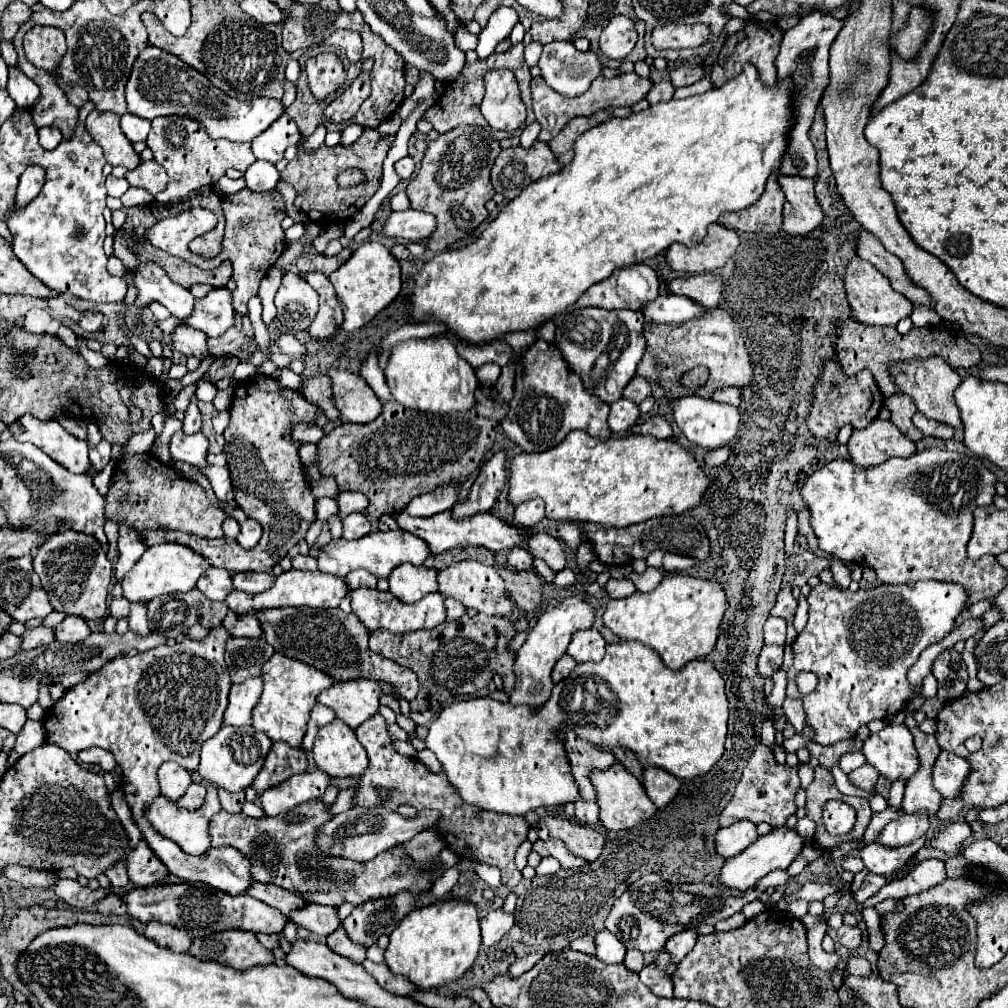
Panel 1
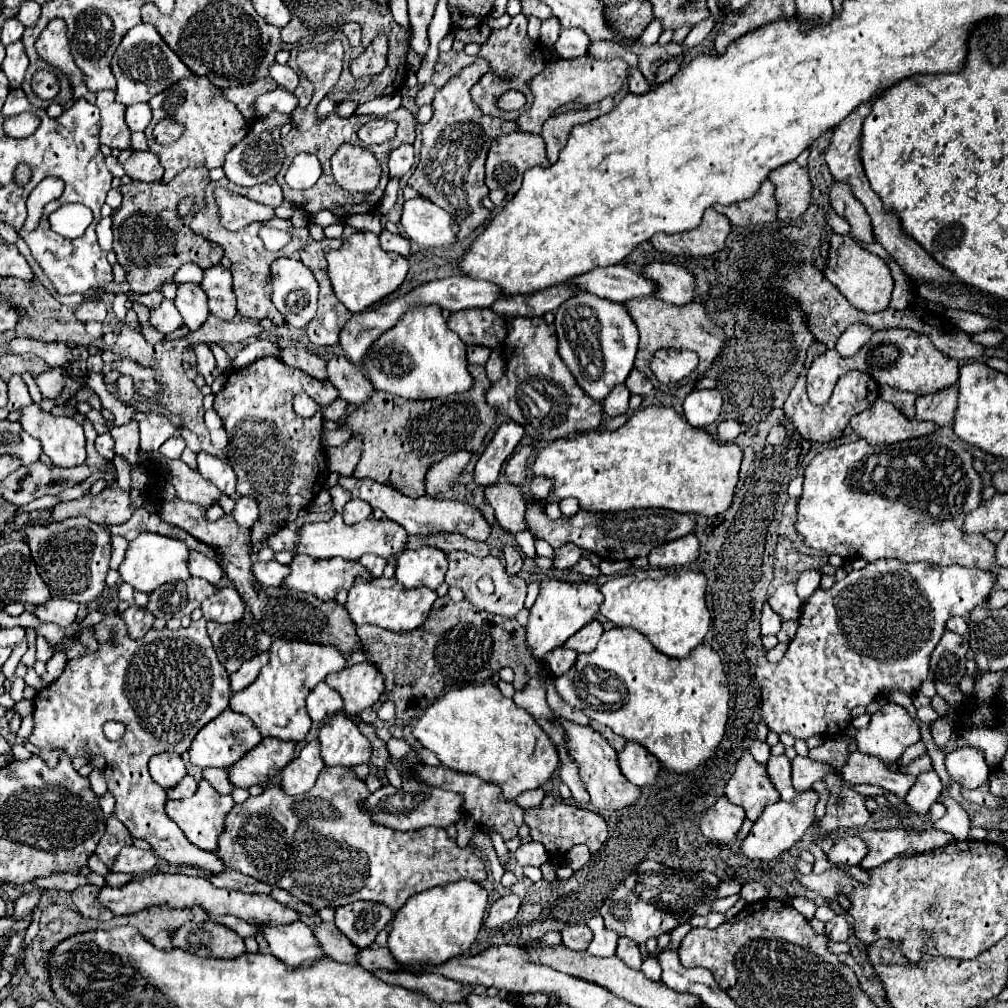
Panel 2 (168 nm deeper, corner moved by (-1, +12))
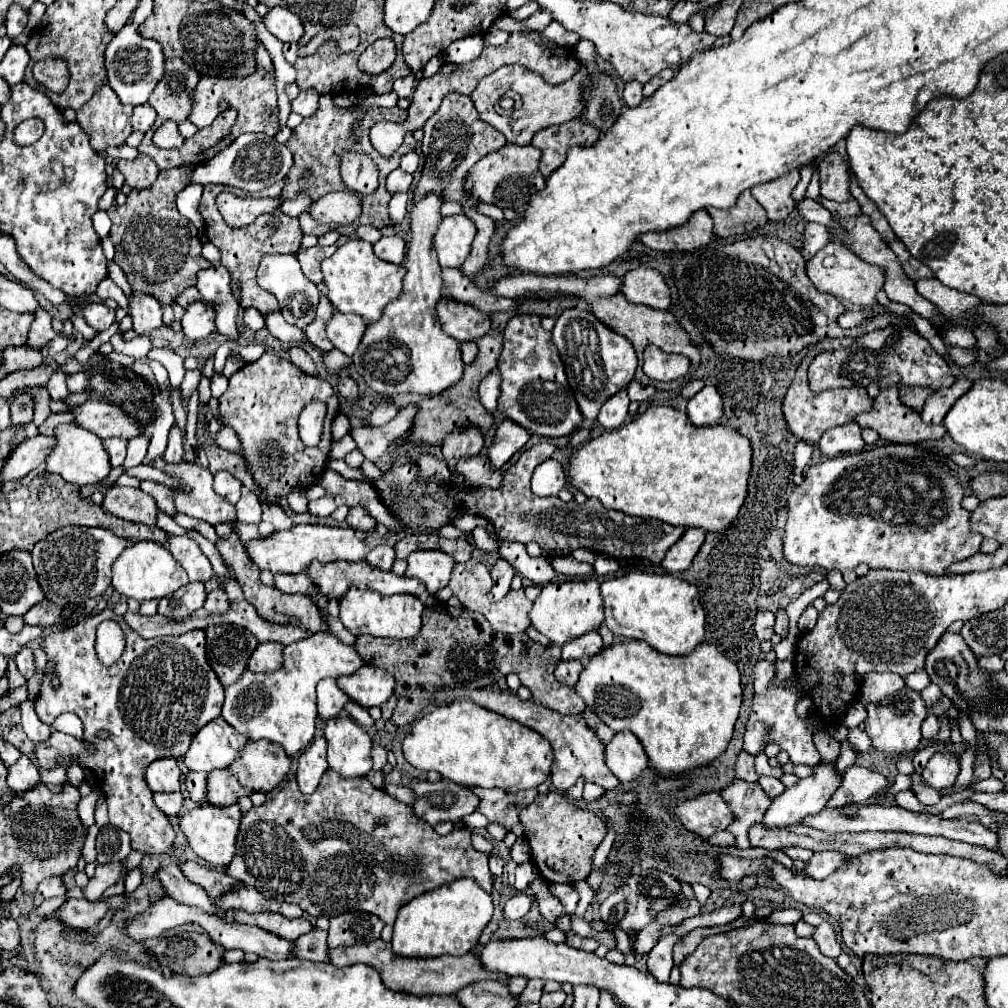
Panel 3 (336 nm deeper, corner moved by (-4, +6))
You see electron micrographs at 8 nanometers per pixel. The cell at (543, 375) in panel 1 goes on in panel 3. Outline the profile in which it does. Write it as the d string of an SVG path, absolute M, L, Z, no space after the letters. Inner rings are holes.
M516 314L504 330L504 350L498 358L498 370L502 374L498 410L532 434L560 438L580 428L584 418L574 402L574 392L570 390L550 332L542 328L540 320L534 314Z

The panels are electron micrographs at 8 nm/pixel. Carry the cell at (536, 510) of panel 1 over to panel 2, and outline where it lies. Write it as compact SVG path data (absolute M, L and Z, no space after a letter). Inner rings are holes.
M535 476L531 480L531 496L535 498L547 498L547 494L553 490L553 480L547 476Z

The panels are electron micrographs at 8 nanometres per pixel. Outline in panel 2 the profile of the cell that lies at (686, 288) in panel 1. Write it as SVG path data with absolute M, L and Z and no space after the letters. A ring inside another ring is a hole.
M651 262L641 274L655 284L655 296L669 304L687 304L695 298L695 278L691 272L669 262Z

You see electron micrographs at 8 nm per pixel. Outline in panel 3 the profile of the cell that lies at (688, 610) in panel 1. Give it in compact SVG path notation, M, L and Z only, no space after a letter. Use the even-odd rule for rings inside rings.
M630 572L600 584L606 626L622 640L638 638L668 656L688 656L704 640L706 616L698 600L698 588L672 574Z

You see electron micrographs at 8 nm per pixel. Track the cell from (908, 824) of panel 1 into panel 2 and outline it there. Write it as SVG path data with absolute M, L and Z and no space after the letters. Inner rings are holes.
M935 770L921 772L917 776L917 782L913 784L913 788L909 790L909 794L905 798L909 812L911 814L927 814L929 808L937 802L941 790L943 790L943 782Z

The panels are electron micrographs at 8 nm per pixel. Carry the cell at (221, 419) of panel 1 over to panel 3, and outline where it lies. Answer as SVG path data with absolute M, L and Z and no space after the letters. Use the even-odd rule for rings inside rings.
M222 426L222 428L220 428L220 432L216 434L216 444L222 446L224 450L228 450L228 452L240 452L238 436L236 436L236 432L234 432L232 428L228 428L228 426Z

